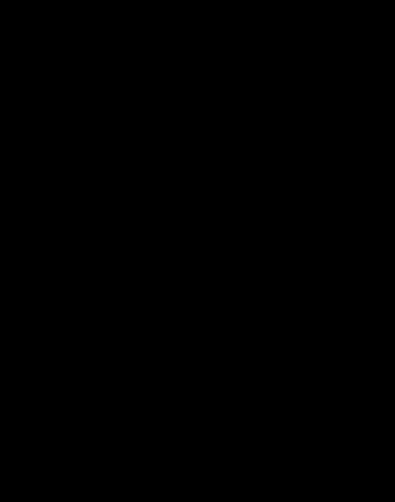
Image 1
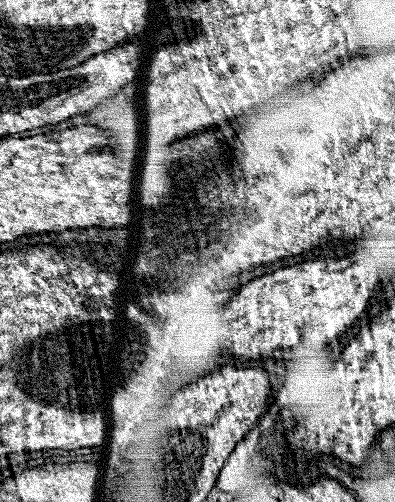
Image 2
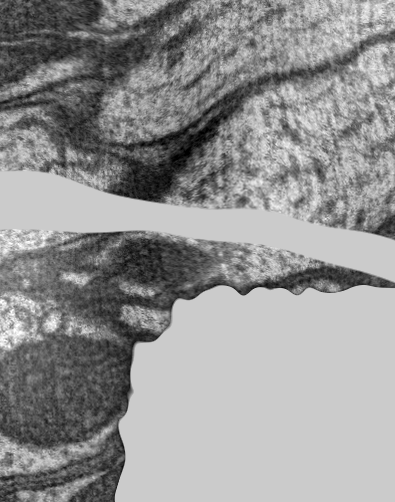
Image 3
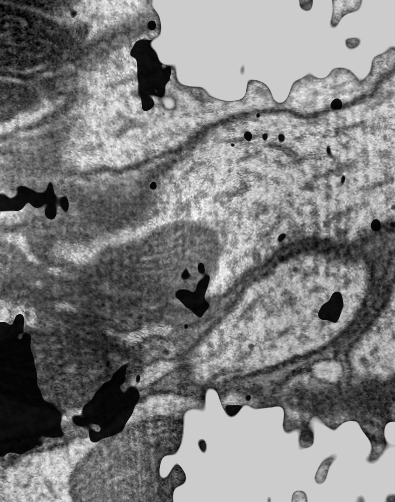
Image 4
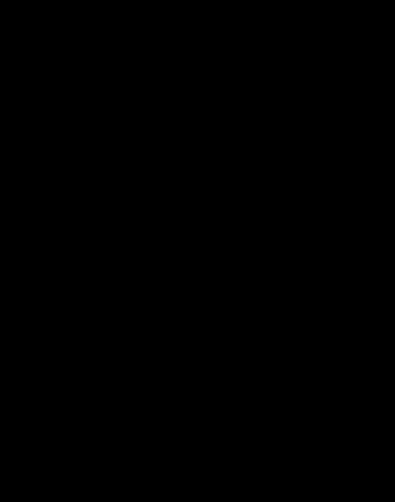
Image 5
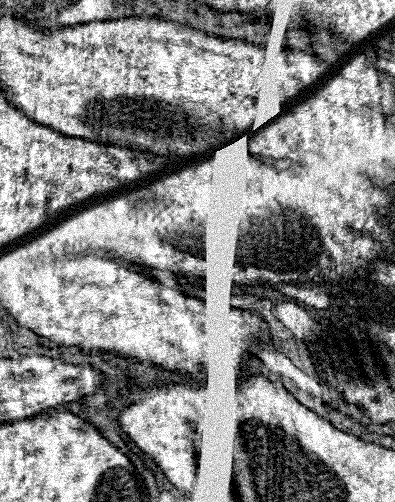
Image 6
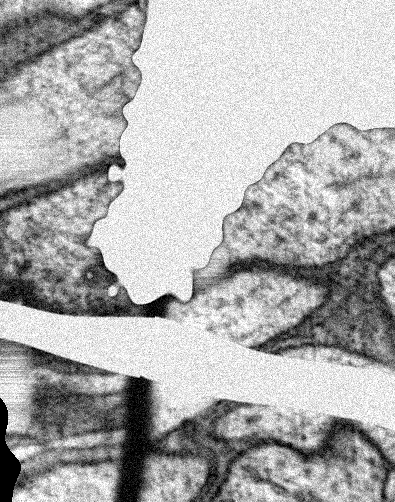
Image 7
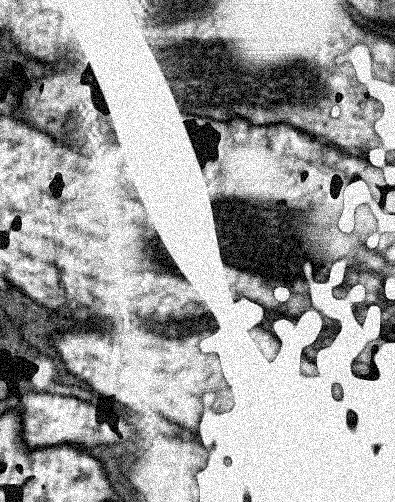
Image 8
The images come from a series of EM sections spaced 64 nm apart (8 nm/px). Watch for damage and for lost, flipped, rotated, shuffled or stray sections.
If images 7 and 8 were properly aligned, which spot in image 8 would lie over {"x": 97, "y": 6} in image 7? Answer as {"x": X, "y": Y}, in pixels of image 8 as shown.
{"x": 354, "y": 2}

